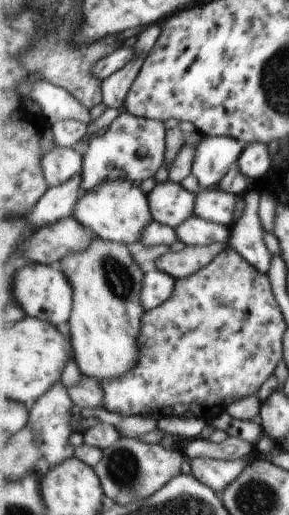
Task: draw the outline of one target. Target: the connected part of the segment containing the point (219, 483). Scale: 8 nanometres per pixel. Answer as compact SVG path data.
M209 456L193 458L191 459L192 474L197 475L203 483L214 487L222 495L228 485L241 477L252 459L251 456L240 460L220 460Z

